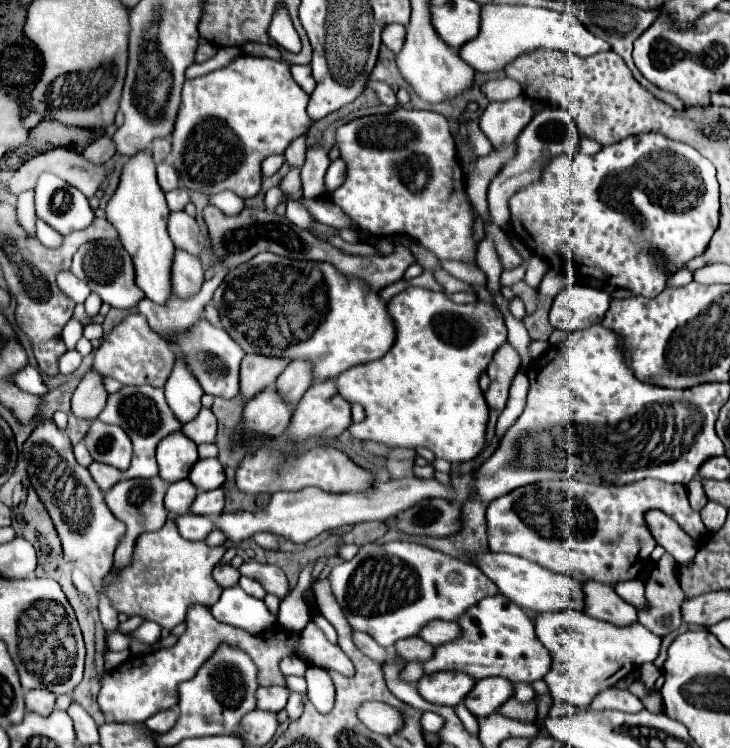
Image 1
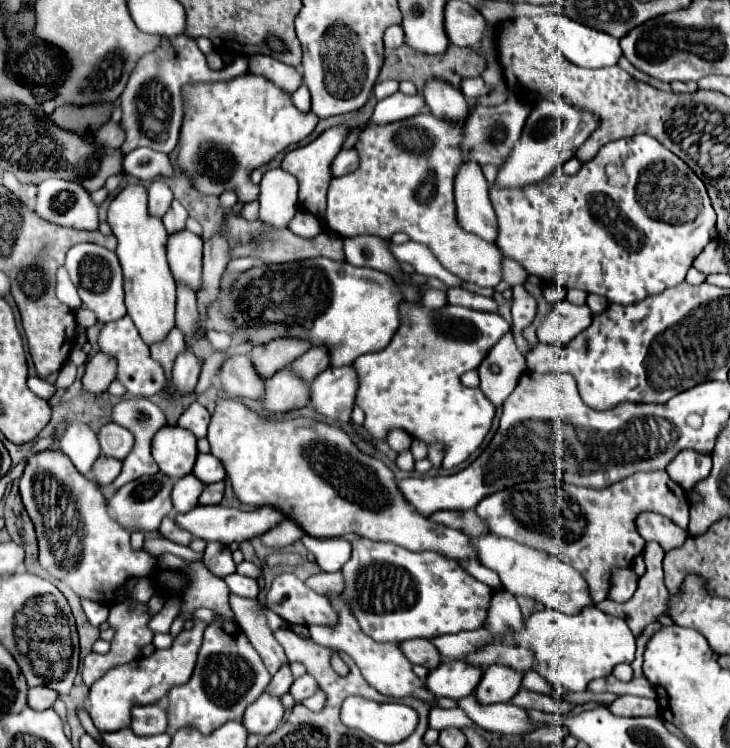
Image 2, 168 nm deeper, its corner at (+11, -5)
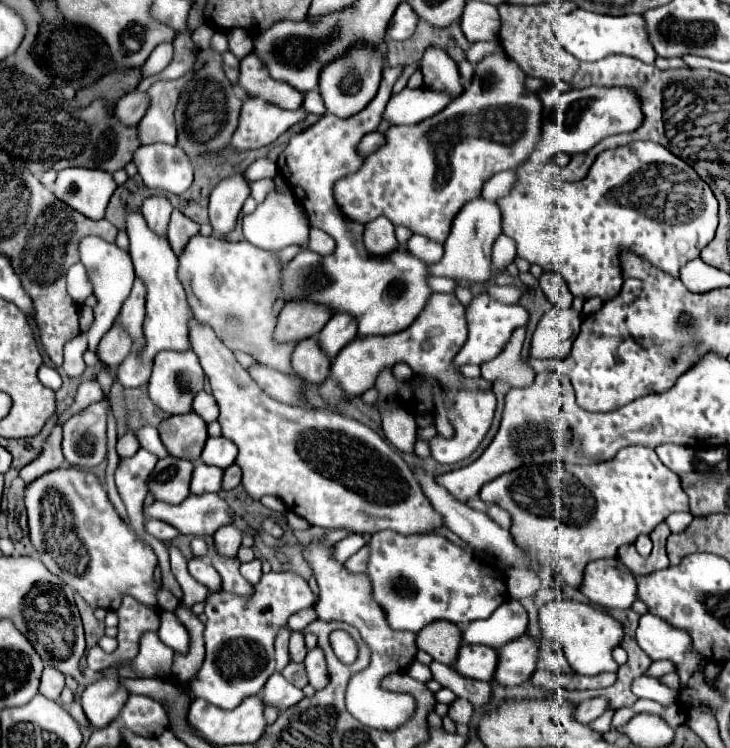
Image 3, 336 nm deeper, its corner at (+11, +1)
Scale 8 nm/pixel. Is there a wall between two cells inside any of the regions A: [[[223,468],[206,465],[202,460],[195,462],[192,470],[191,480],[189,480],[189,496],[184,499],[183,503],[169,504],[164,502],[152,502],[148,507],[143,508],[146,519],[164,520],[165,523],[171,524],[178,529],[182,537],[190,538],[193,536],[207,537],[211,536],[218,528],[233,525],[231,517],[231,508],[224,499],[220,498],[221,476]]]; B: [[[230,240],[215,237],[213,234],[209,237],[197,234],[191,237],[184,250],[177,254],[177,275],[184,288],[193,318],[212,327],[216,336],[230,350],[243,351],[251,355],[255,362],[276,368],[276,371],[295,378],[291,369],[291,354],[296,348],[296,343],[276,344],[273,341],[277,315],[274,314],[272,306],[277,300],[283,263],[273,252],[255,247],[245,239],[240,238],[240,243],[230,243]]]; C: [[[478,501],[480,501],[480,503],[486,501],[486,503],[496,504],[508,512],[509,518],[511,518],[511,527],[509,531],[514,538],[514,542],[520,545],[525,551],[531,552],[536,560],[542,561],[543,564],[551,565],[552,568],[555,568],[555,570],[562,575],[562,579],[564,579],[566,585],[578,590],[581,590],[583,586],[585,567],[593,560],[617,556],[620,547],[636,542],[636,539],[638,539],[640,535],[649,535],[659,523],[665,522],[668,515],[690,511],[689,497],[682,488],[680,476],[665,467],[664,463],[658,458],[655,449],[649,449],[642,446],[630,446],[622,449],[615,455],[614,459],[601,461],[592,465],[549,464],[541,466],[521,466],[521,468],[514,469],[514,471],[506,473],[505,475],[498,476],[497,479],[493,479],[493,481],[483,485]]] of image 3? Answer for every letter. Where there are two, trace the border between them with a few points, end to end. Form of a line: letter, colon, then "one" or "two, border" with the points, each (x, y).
A: two, border (218, 492), (212, 491), (200, 495), (189, 494)
B: one
C: one

